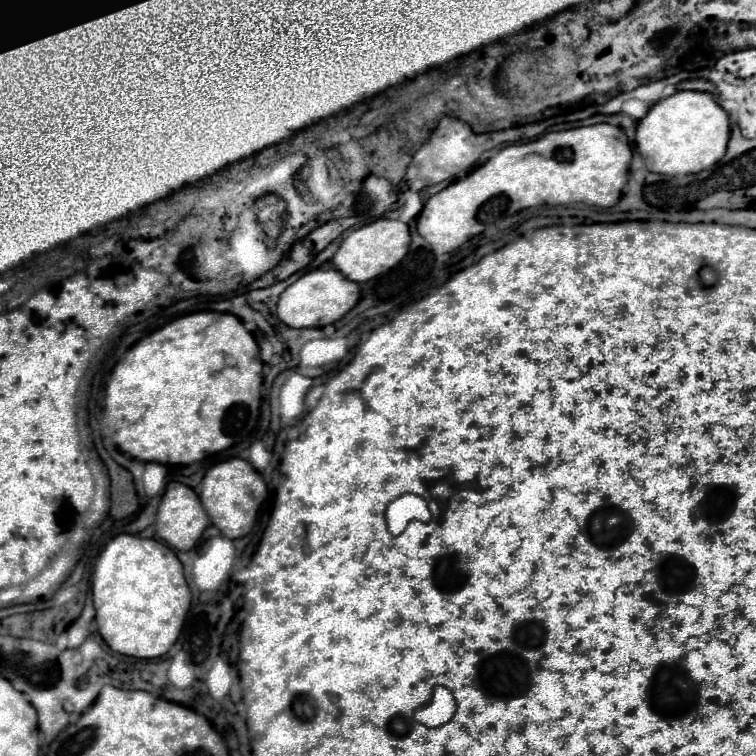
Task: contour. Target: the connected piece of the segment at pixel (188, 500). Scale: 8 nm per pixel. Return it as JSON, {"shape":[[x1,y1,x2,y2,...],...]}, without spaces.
{"shape":[[168,482,168,486,162,494,158,512,156,512,156,522,154,522,156,536,160,540,164,540,166,544,170,544,174,550,186,552,200,540,206,526,208,526,208,516,206,516,206,510,200,506,200,498,196,496,196,492,192,488,188,488,186,484]]}

